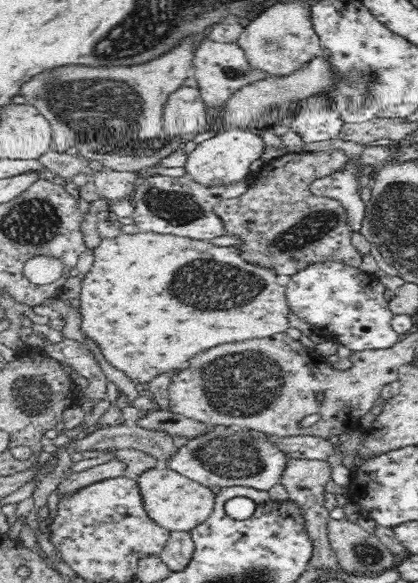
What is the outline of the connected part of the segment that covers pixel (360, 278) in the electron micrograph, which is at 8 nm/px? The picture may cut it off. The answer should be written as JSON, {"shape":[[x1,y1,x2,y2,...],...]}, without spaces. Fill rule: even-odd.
{"shape":[[320,262,292,275,284,288,289,313,352,352,389,350,400,341,393,329,394,312,384,299,386,285,378,276,342,262]]}

